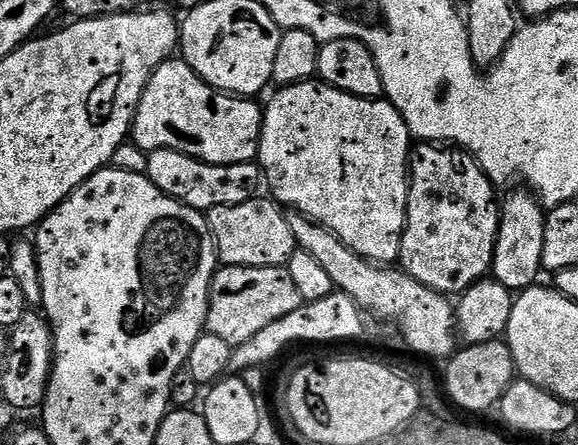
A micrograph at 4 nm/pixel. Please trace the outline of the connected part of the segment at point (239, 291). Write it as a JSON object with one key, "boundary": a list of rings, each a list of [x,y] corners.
{"boundary":[[[222,266],[213,277],[209,297],[205,331],[215,337],[223,337],[223,341],[234,348],[243,341],[251,341],[251,337],[255,337],[259,329],[271,325],[271,321],[279,321],[279,317],[295,313],[303,302],[285,267]]]}

